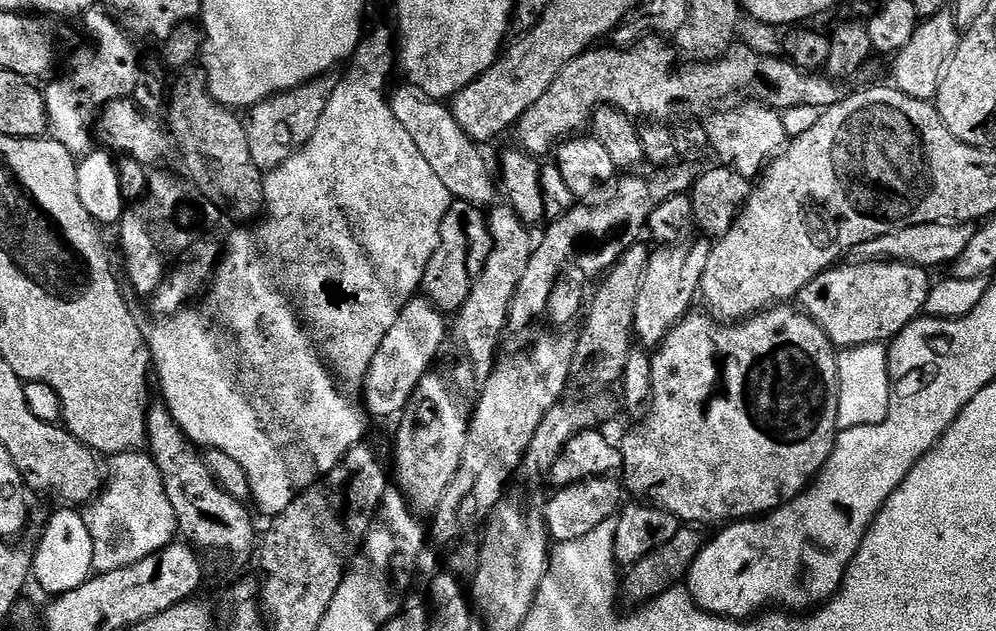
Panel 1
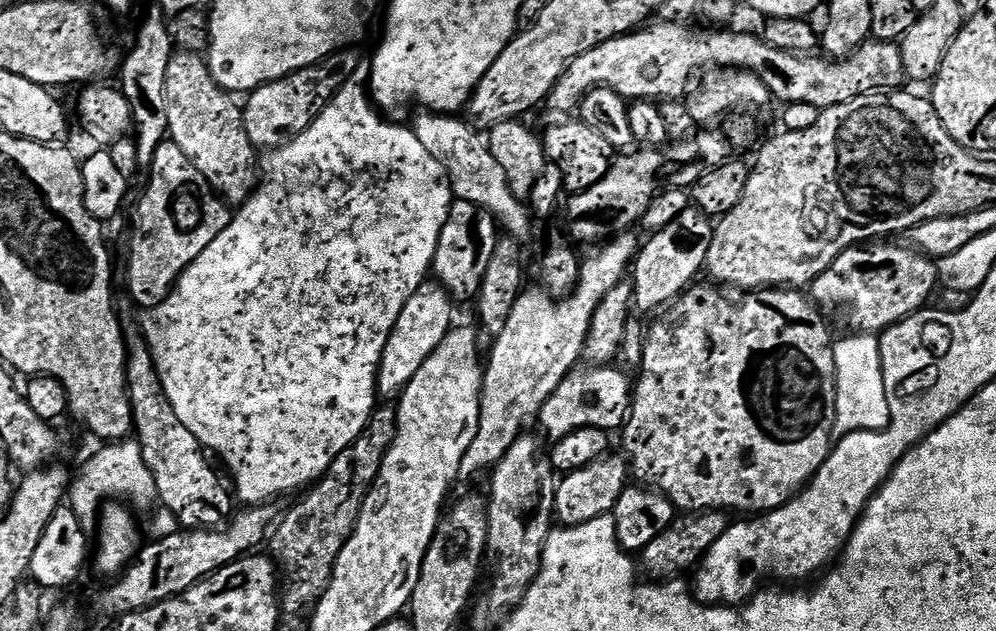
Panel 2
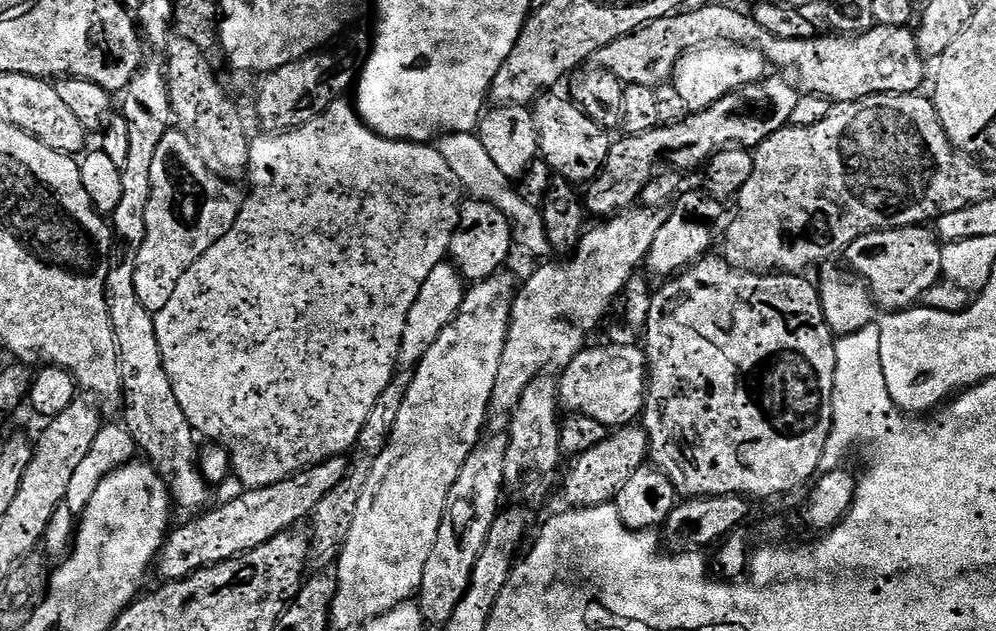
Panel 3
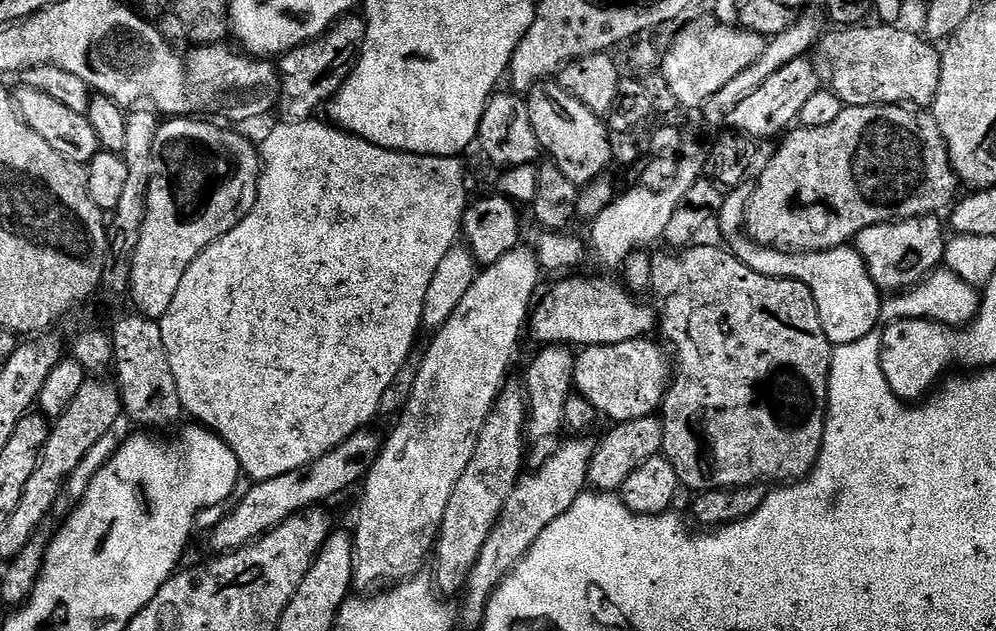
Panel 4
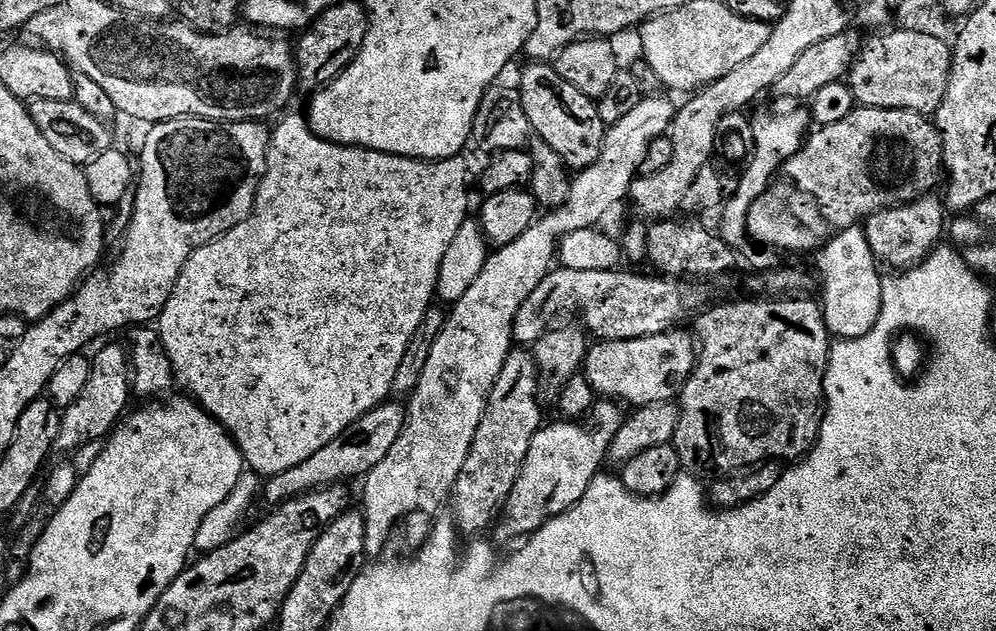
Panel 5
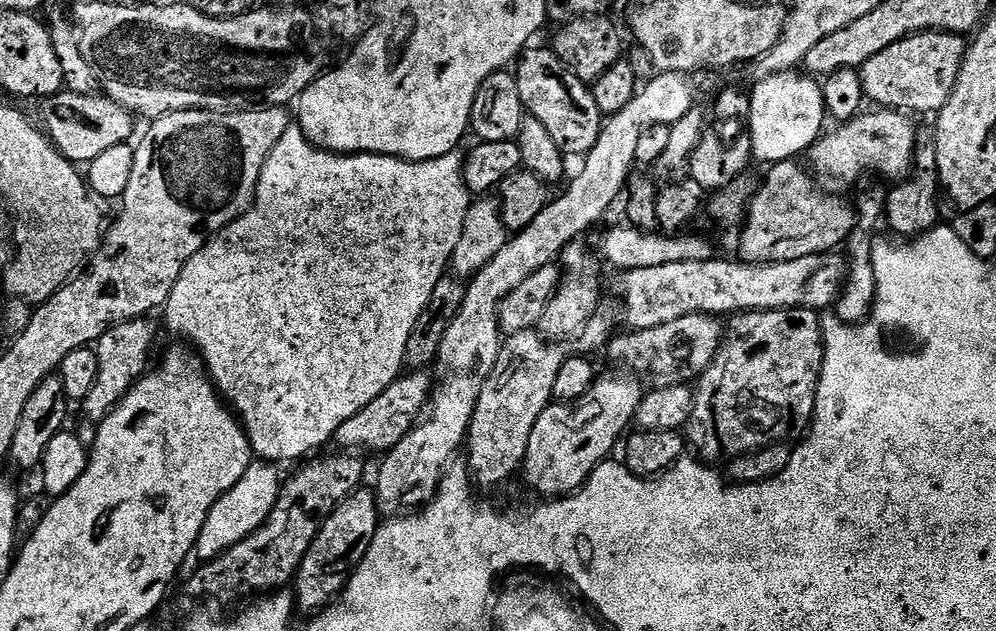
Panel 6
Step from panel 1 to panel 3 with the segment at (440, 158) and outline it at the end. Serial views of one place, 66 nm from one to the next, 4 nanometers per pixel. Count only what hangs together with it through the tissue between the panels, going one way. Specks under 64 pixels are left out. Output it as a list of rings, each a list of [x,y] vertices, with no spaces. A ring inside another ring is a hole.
[[[449,132],[439,137],[438,147],[442,158],[446,158],[446,163],[450,165],[450,170],[454,170],[461,189],[471,199],[490,202],[494,206],[498,206],[498,210],[502,210],[502,214],[506,214],[512,227],[512,239],[519,247],[521,244],[532,256],[544,256],[540,258],[548,258],[553,255],[540,209],[530,206],[530,202],[526,202],[526,198],[522,198],[517,185],[508,180],[506,174],[502,174],[502,170],[498,170],[497,164],[491,160],[486,146],[482,146],[476,132]]]

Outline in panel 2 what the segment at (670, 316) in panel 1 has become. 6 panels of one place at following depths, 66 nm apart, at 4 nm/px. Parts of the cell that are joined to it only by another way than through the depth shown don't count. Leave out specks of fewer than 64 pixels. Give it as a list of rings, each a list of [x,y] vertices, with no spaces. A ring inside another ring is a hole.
[[[689,206],[678,214],[672,224],[660,231],[653,231],[645,244],[643,241],[630,272],[634,281],[634,304],[637,309],[641,308],[641,313],[659,313],[667,309],[692,287],[699,277],[696,275],[703,273],[708,263],[713,231],[714,224],[709,215],[697,206]]]

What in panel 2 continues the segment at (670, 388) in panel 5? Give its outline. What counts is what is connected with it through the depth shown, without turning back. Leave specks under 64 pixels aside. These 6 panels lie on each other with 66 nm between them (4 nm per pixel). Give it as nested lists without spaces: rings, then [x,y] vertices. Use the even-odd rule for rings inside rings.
[[[580,366],[569,372],[567,378],[550,394],[550,398],[542,406],[538,422],[544,426],[543,435],[549,436],[549,441],[555,442],[566,438],[568,434],[579,428],[603,428],[605,430],[623,429],[628,413],[632,407],[634,395],[633,381],[628,381],[628,376],[624,372],[619,372],[616,366]]]

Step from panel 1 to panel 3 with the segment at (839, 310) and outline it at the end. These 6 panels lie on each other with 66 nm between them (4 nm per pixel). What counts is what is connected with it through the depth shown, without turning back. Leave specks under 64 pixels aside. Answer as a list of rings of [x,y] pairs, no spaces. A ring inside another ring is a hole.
[[[911,224],[905,228],[877,228],[853,242],[846,249],[847,256],[849,264],[847,267],[865,282],[875,303],[888,312],[898,312],[919,305],[928,291],[935,284],[941,283],[944,274],[941,241],[931,227],[919,224]]]

